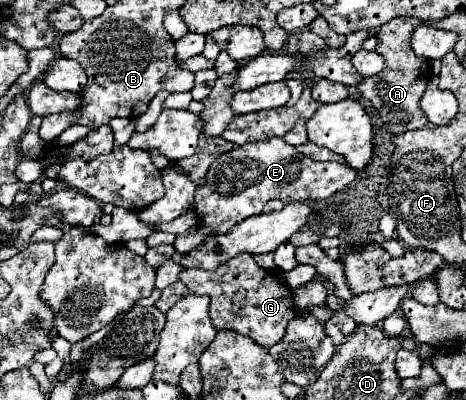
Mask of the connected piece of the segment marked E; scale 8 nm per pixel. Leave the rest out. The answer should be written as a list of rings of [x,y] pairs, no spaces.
[[[282,138],[266,142],[252,142],[236,146],[230,152],[220,154],[202,186],[196,186],[194,210],[200,214],[200,224],[210,228],[212,234],[226,234],[238,222],[262,214],[268,200],[282,200],[284,204],[294,200],[322,200],[342,190],[356,178],[356,170],[338,162],[314,162],[300,154],[294,146],[288,146]]]

